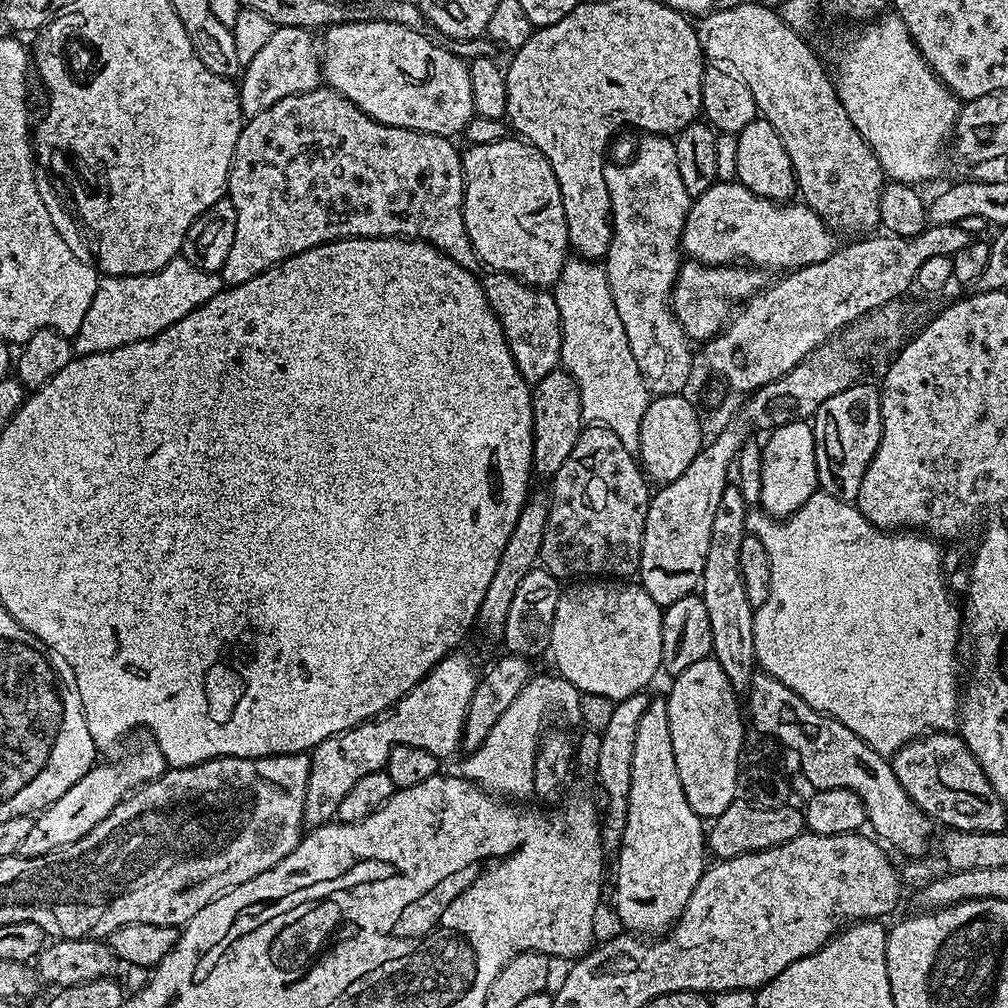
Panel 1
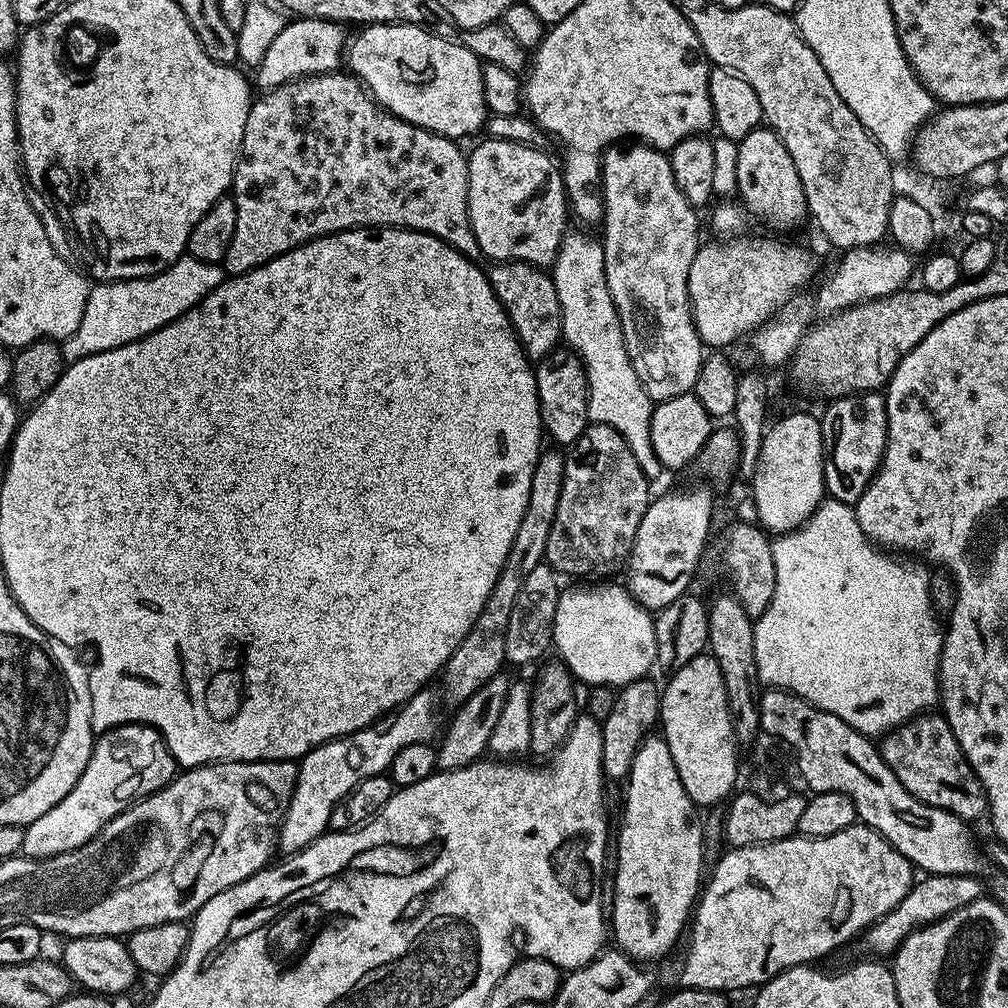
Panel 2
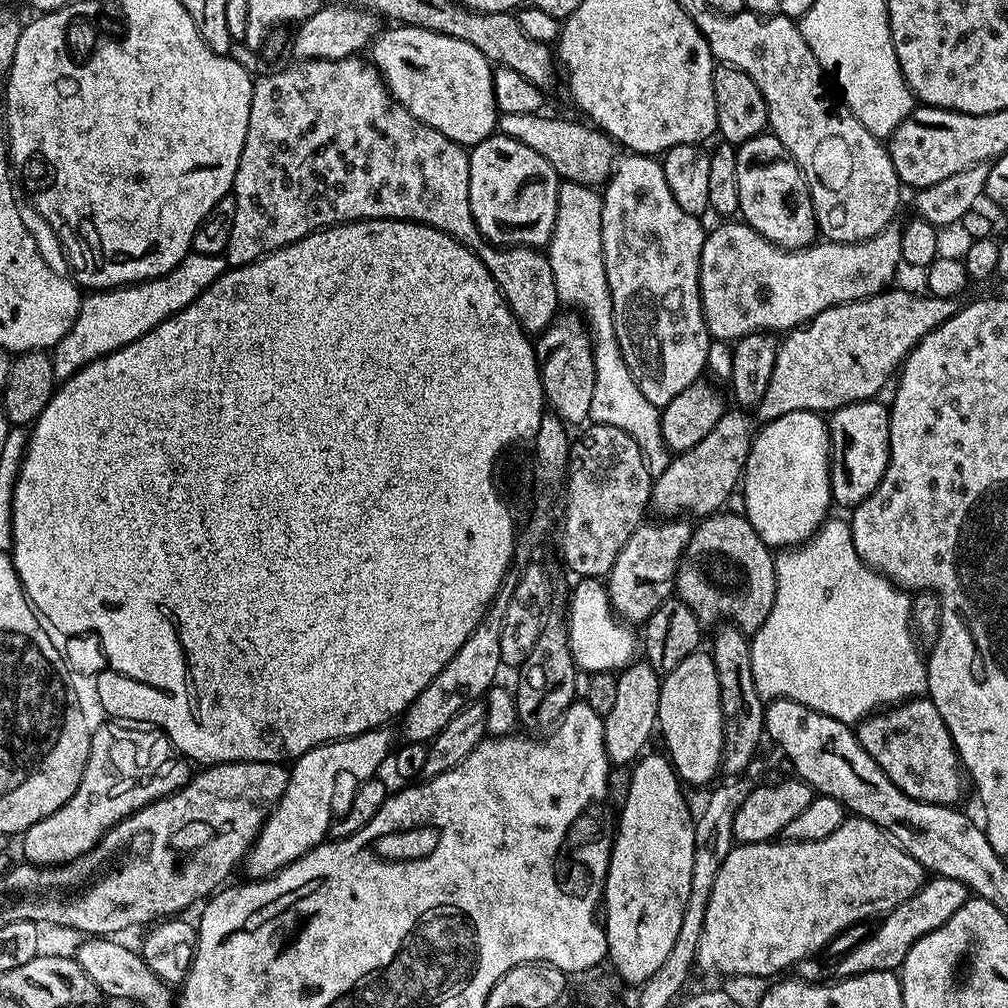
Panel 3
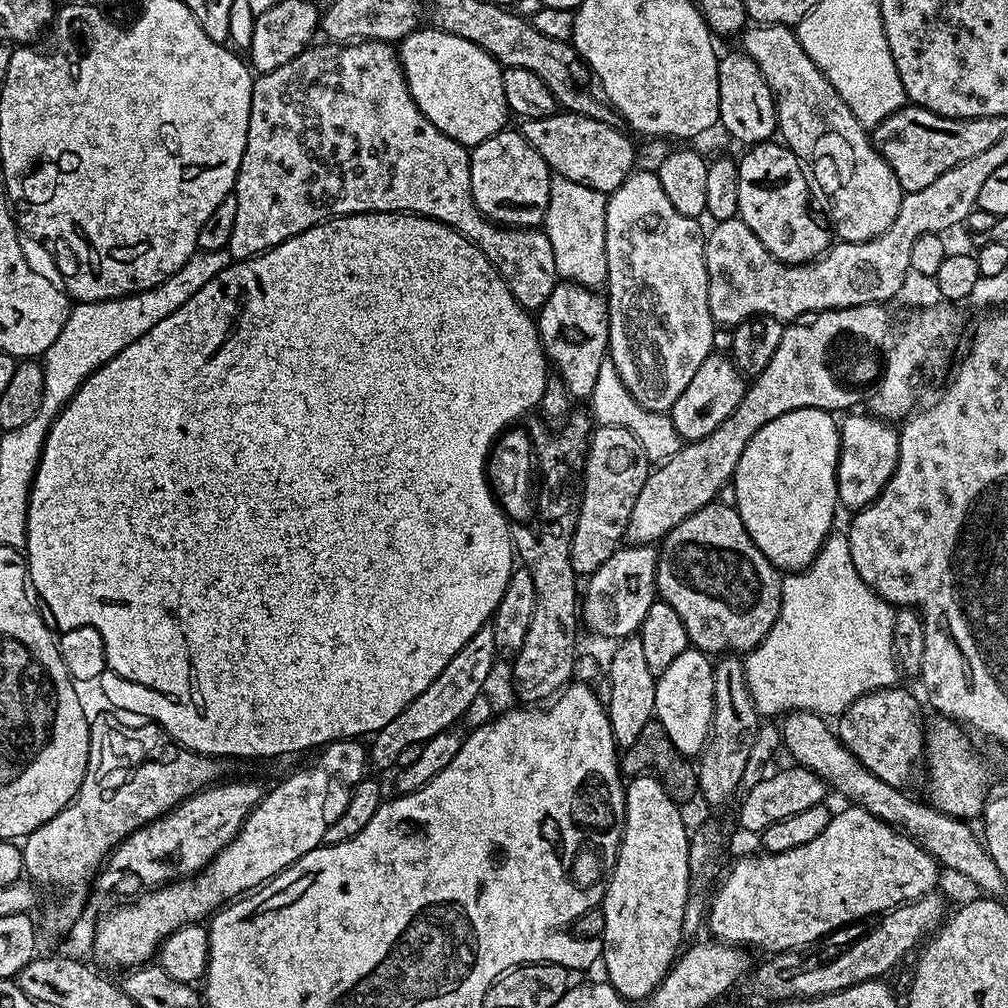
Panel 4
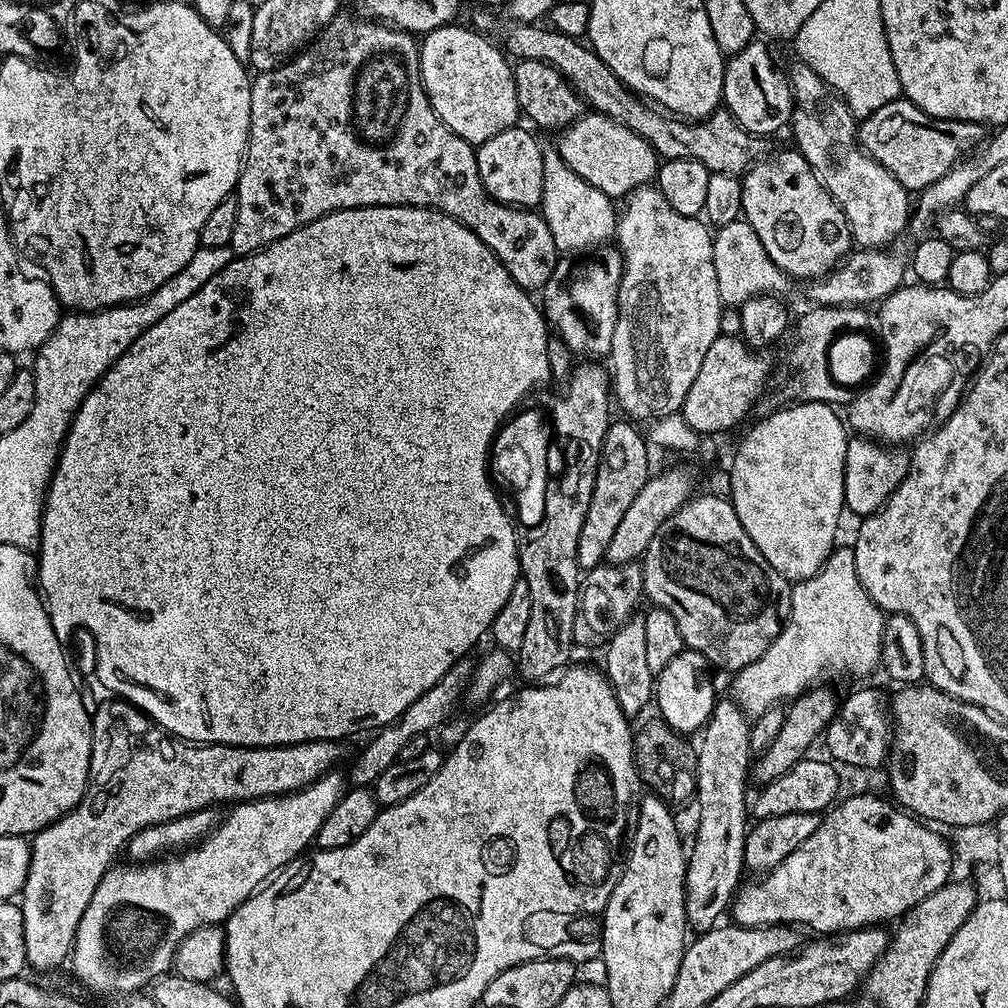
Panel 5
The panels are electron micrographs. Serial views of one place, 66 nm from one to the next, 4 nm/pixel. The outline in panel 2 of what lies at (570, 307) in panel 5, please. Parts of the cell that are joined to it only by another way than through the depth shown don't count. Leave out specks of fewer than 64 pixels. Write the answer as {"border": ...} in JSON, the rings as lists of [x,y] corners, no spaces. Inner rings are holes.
{"border":[[[557,350],[535,369],[535,374],[540,403],[540,422],[547,439],[549,436],[554,443],[564,444],[563,446],[575,444],[590,423],[587,374],[579,356],[568,350]]]}

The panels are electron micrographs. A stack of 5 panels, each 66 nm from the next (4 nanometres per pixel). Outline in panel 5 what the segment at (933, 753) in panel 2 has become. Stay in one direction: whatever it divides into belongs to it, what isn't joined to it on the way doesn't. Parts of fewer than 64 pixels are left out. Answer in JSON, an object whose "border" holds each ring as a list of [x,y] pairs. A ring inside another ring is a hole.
{"border":[[[860,688],[852,692],[848,697],[839,701],[836,716],[828,723],[826,731],[822,736],[823,743],[828,743],[827,755],[837,765],[849,764],[852,768],[876,768],[885,763],[890,751],[890,716],[886,711],[886,700],[880,697],[876,688]]]}

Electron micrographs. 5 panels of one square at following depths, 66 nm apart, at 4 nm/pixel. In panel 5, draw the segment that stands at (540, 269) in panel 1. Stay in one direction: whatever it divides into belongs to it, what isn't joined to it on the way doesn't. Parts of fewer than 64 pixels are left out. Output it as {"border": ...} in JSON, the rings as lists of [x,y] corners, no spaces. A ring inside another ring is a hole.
{"border":[[[520,127],[507,128],[479,145],[476,148],[476,161],[482,186],[493,200],[497,200],[499,204],[508,204],[511,208],[532,210],[539,205],[542,198],[543,147],[541,142]]]}

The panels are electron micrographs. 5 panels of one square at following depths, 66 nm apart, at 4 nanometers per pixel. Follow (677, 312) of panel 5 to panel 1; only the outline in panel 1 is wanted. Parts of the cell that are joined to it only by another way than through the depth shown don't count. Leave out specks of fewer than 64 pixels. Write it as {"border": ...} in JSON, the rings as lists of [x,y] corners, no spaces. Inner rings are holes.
{"border":[[[648,134],[643,139],[632,160],[604,165],[612,203],[612,241],[606,269],[610,294],[645,386],[656,396],[675,396],[685,391],[692,376],[693,345],[672,312],[671,299],[682,263],[680,239],[693,197],[682,186],[675,143],[664,134]]]}

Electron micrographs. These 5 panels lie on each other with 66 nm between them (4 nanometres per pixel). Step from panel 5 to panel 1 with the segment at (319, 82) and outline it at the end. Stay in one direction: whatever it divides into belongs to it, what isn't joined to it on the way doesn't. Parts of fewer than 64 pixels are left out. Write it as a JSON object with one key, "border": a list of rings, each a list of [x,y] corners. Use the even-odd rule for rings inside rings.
{"border":[[[321,86],[313,90],[313,92],[301,92],[299,96],[291,96],[290,98],[282,98],[282,102],[274,102],[274,106],[270,106],[270,110],[262,110],[262,114],[254,114],[247,117],[244,121],[244,128],[240,131],[238,138],[238,146],[236,153],[232,159],[232,169],[228,175],[227,199],[234,202],[234,210],[238,214],[238,226],[234,230],[234,246],[230,246],[230,254],[226,258],[226,262],[220,268],[220,277],[224,279],[225,285],[231,286],[241,284],[242,282],[250,282],[250,278],[254,278],[258,274],[262,274],[268,268],[273,268],[276,264],[281,264],[284,260],[288,260],[291,256],[302,254],[306,250],[310,250],[319,244],[328,244],[331,240],[349,240],[355,236],[394,236],[397,238],[407,238],[410,240],[425,240],[428,244],[433,244],[440,252],[445,252],[450,258],[454,258],[454,262],[458,262],[458,266],[463,268],[475,269],[478,261],[476,259],[476,251],[470,242],[470,238],[466,234],[466,222],[464,221],[464,162],[461,153],[456,153],[456,148],[452,145],[453,141],[446,136],[435,136],[434,134],[426,134],[425,132],[415,132],[409,128],[391,128],[382,122],[378,122],[374,118],[370,118],[358,106],[354,106],[354,102],[350,102],[342,93],[336,92],[333,88]],[[485,271],[484,293],[508,339],[510,354],[525,380],[535,382],[561,367],[563,324],[553,293],[532,287],[505,272]]]}

